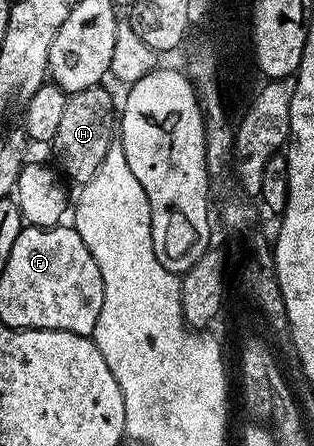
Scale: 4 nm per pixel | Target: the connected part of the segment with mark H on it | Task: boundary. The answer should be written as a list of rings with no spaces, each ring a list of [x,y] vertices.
[[[106,85],[73,92],[66,100],[64,114],[52,144],[55,159],[53,162],[57,170],[71,184],[74,182],[75,185],[81,185],[92,181],[92,177],[96,177],[96,169],[100,169],[100,165],[104,162],[104,157],[108,157],[108,149],[115,146],[115,143],[116,99],[114,103]]]

